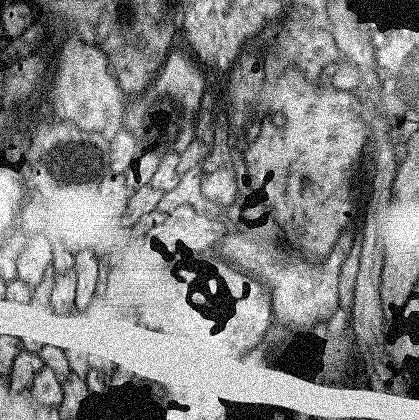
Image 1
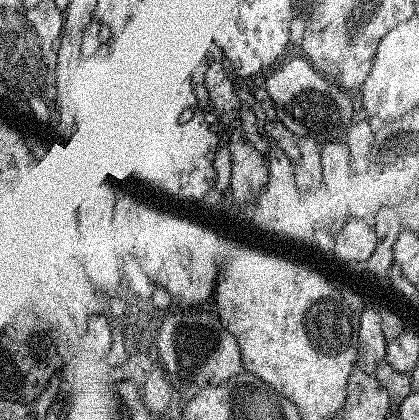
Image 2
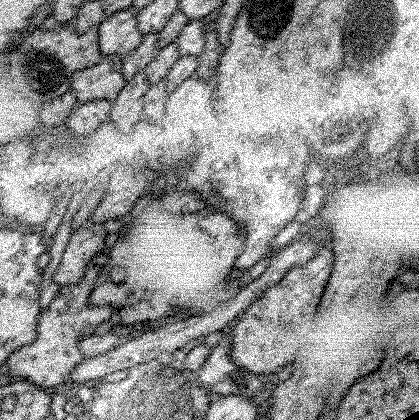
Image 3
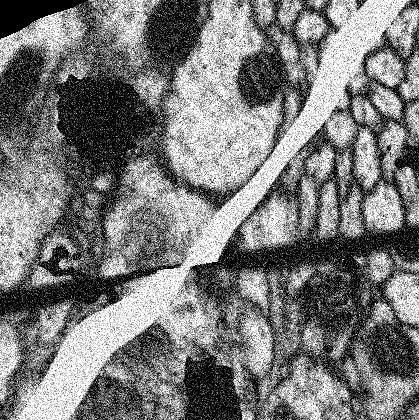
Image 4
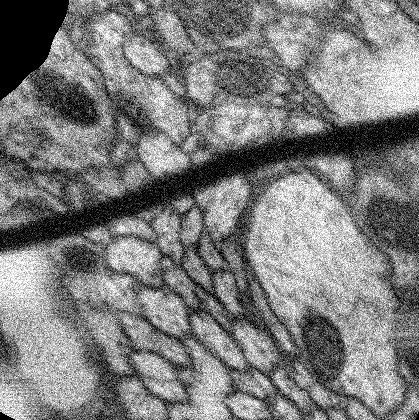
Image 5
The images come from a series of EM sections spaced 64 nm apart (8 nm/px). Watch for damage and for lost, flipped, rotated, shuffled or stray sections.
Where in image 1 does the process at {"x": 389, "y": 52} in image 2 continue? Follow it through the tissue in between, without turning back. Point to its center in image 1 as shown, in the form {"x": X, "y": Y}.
{"x": 80, "y": 85}

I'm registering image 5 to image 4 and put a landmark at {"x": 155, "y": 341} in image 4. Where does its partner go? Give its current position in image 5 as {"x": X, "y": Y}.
{"x": 239, "y": 84}

